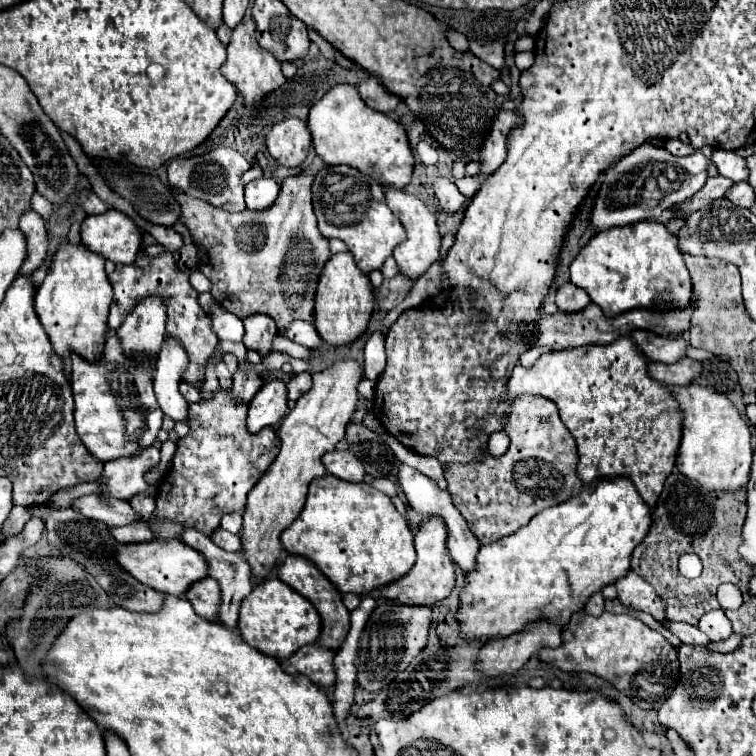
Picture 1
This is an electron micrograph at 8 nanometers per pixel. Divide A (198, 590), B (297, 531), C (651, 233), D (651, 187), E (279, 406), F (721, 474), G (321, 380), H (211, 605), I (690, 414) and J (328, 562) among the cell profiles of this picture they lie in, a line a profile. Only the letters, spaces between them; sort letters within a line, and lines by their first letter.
A H
B J
C
D
E
F I
G

